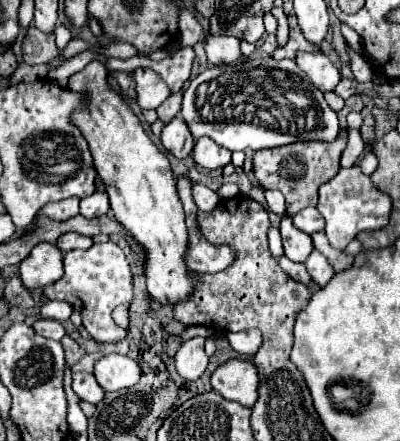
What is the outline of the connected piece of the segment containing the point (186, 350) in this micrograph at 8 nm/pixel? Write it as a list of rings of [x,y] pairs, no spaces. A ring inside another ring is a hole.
[[[195,336],[191,340],[185,340],[177,350],[175,366],[185,380],[197,380],[205,372],[209,364],[209,356],[205,354],[203,344],[205,344],[205,338]]]

